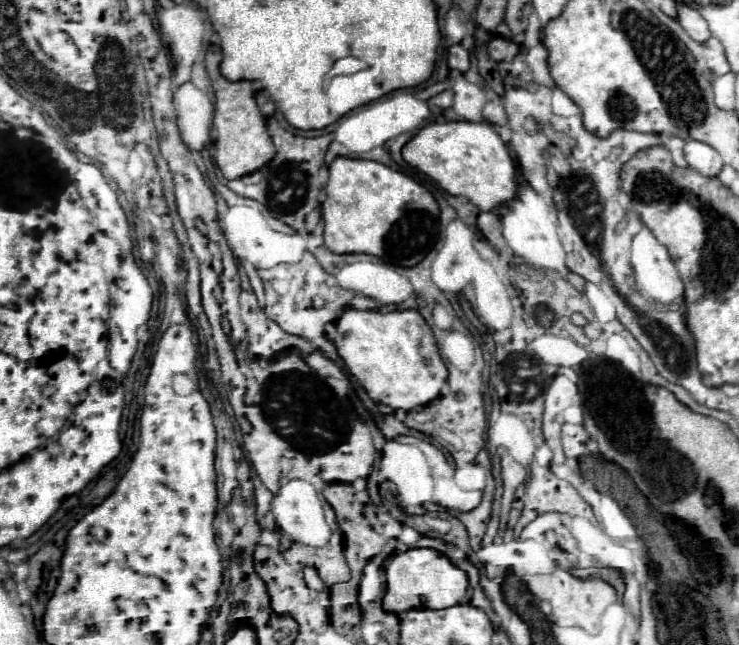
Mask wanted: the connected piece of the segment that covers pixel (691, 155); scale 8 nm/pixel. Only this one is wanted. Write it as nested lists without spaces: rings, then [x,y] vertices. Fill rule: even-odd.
[[[687,139],[685,143],[685,159],[687,159],[687,167],[693,171],[699,171],[699,179],[695,181],[718,181],[717,173],[723,167],[723,161],[719,157],[719,153],[695,139]],[[709,177],[709,179],[703,179]]]

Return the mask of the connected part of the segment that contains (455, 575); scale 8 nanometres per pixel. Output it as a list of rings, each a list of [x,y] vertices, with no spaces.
[[[409,549],[395,555],[387,565],[387,589],[383,597],[383,609],[395,615],[409,609],[447,609],[463,603],[465,593],[465,571],[455,567],[445,555],[433,549]]]

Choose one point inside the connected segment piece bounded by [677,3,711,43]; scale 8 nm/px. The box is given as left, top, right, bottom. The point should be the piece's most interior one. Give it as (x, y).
(691, 21)

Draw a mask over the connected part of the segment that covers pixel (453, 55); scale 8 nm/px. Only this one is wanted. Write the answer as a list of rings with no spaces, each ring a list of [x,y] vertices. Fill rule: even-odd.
[[[453,45],[453,47],[449,47],[447,63],[449,63],[451,69],[457,69],[457,71],[465,73],[469,69],[469,53],[461,45]]]

